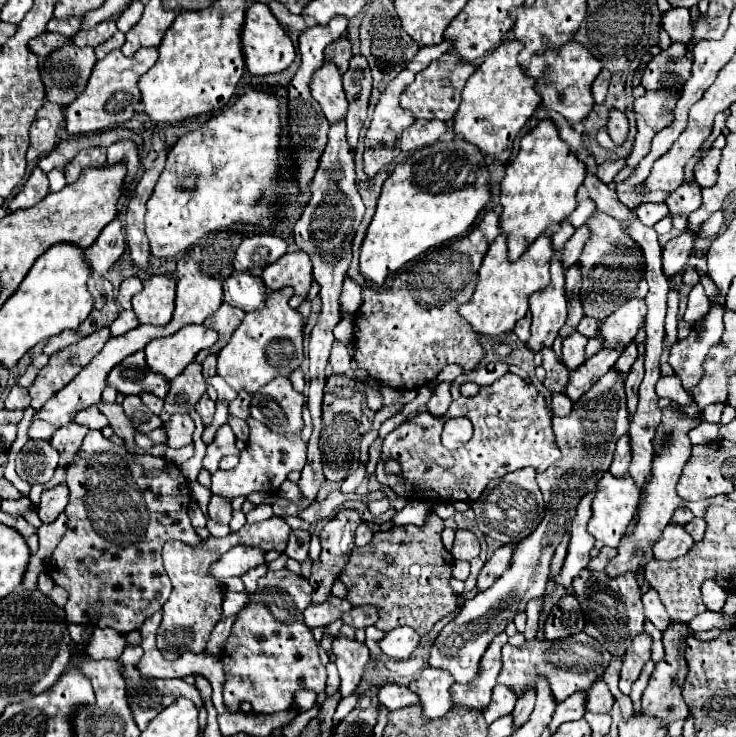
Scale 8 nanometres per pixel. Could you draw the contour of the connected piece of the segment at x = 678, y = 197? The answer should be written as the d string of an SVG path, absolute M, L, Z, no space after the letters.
M695 181L683 183L677 191L673 191L665 205L669 207L669 215L683 215L689 217L689 213L693 213L695 209L701 207L701 189Z

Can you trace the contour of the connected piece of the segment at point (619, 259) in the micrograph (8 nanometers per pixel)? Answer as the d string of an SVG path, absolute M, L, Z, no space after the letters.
M593 213L593 217L587 219L587 225L591 229L591 239L587 241L579 263L583 265L583 285L581 285L581 301L585 315L599 319L609 317L617 307L621 307L631 297L643 295L645 287L645 271L643 271L643 253L641 247L629 237L627 223L619 221L615 217L609 217L605 213Z

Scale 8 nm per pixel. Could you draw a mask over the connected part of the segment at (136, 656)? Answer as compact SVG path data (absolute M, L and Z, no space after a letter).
M127 645L125 651L123 651L123 655L119 659L123 659L123 663L127 663L127 665L135 665L142 655L143 649L139 645L135 645L135 647L133 645Z

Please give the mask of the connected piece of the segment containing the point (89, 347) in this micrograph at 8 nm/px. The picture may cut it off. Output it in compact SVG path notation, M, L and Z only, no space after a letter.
M109 329L95 331L93 335L69 345L49 357L45 369L39 371L35 383L31 385L31 407L41 409L57 391L61 391L109 341Z

